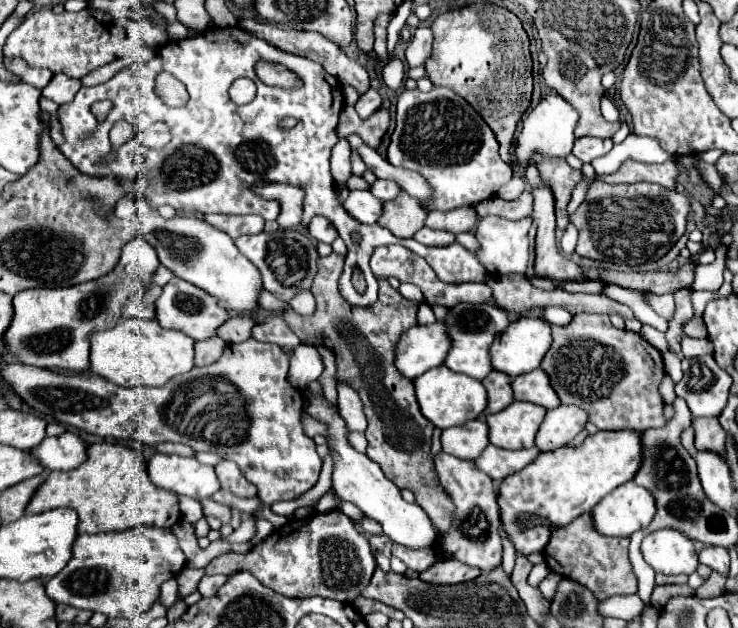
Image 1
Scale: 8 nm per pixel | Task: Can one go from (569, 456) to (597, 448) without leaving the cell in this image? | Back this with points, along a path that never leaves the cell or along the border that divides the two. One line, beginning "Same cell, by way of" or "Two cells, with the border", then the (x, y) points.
Same cell, by way of (583, 454)

